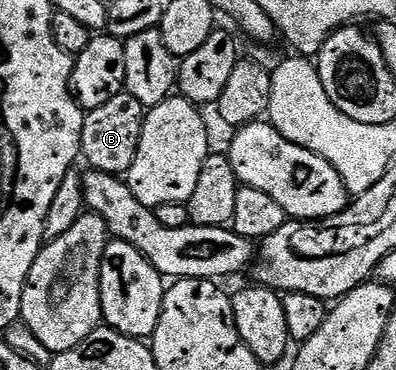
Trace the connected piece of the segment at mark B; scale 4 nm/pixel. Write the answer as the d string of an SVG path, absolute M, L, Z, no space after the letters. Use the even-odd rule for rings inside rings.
M121 94L105 101L105 105L86 112L83 116L81 129L81 145L79 150L82 158L87 158L87 167L93 171L110 175L126 176L127 170L137 157L137 145L141 145L141 129L145 118L145 109L137 97Z

